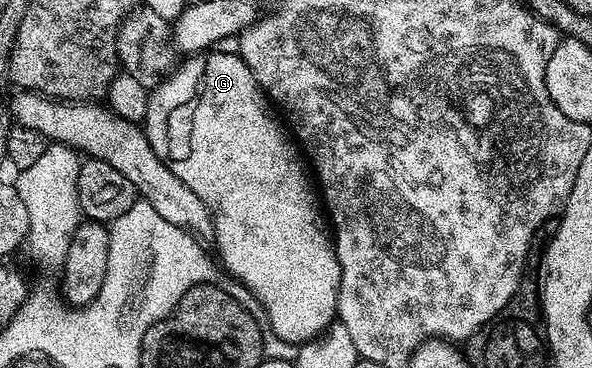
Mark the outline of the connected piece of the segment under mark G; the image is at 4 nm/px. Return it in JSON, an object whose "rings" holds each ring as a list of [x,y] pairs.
{"rings":[[[222,51],[195,53],[187,56],[183,60],[186,62],[183,63],[182,61],[172,73],[165,76],[152,89],[152,92],[149,94],[150,102],[146,108],[144,132],[148,143],[152,147],[152,151],[156,151],[156,155],[166,164],[168,171],[172,171],[172,175],[176,175],[176,179],[180,179],[180,183],[184,183],[184,187],[188,187],[193,193],[200,195],[203,203],[210,208],[210,217],[214,220],[212,244],[218,248],[218,257],[222,260],[223,267],[262,304],[262,309],[266,312],[265,324],[268,328],[280,339],[284,339],[293,345],[301,346],[307,341],[321,338],[322,334],[331,325],[335,324],[338,316],[340,263],[334,250],[334,239],[331,230],[328,228],[328,221],[324,216],[324,209],[320,204],[319,194],[312,184],[311,174],[308,172],[307,166],[300,156],[299,146],[292,140],[291,134],[284,128],[283,122],[277,116],[274,118],[270,114],[271,106],[269,104],[266,104],[267,106],[262,105],[264,97],[258,88],[258,81],[252,75],[249,67],[243,63],[242,58],[238,56],[237,52],[218,52]]]}

